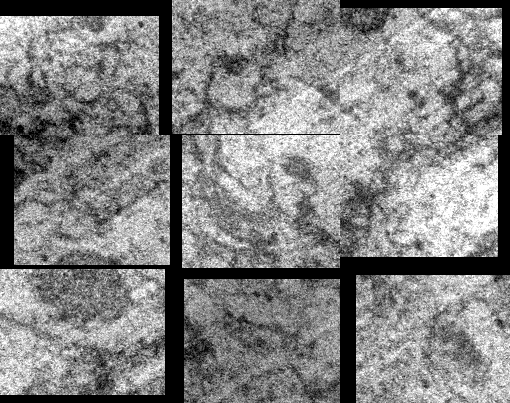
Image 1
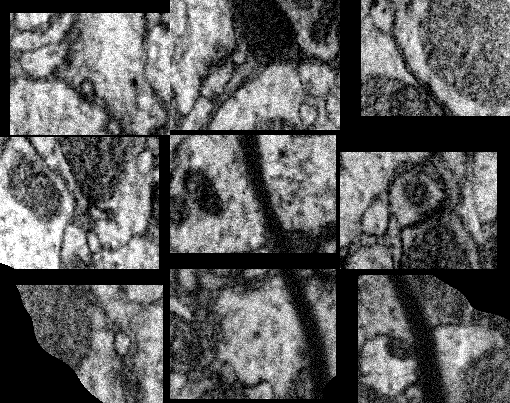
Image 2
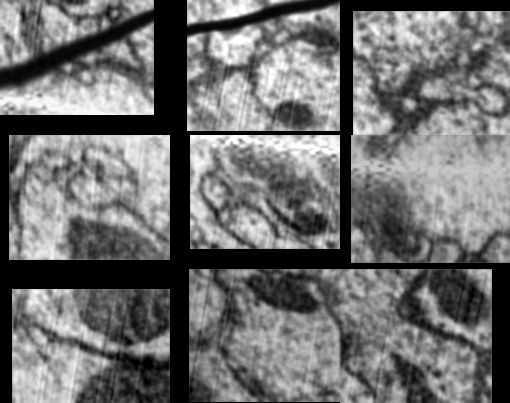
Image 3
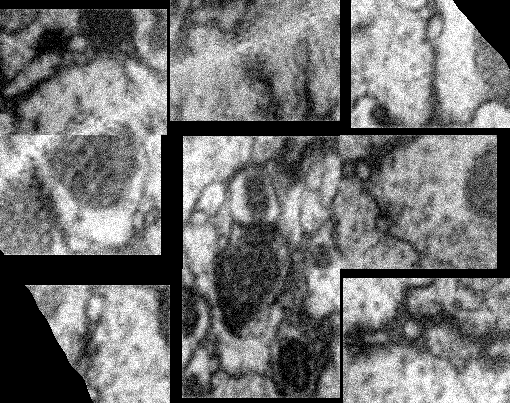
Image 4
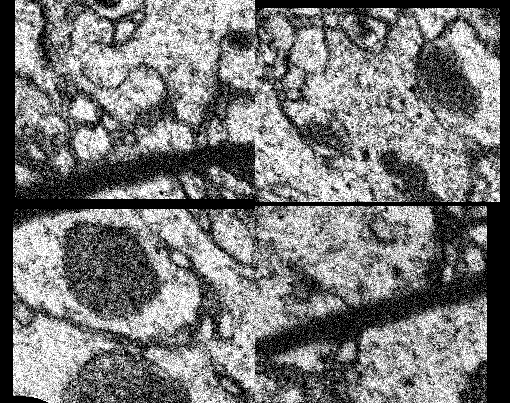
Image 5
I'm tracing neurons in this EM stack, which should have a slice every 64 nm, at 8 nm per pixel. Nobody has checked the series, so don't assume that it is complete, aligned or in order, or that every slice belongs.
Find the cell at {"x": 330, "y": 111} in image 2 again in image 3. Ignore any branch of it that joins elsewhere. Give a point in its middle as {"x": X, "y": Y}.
{"x": 104, "y": 161}

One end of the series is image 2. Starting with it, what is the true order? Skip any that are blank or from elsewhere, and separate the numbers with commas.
2, 4, 3, 1, 5

